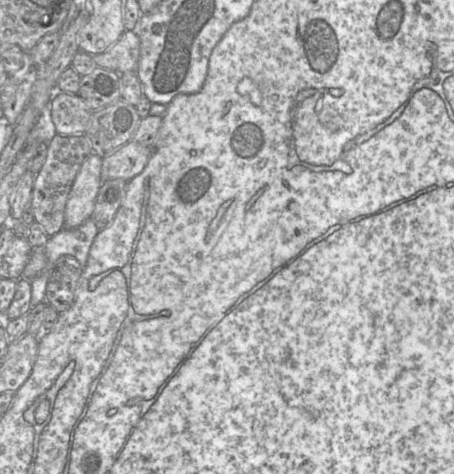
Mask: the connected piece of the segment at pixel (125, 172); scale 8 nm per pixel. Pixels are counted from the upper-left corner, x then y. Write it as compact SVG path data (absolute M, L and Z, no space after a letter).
M130 140L102 160L102 180L123 179L131 181L146 167L152 147Z

